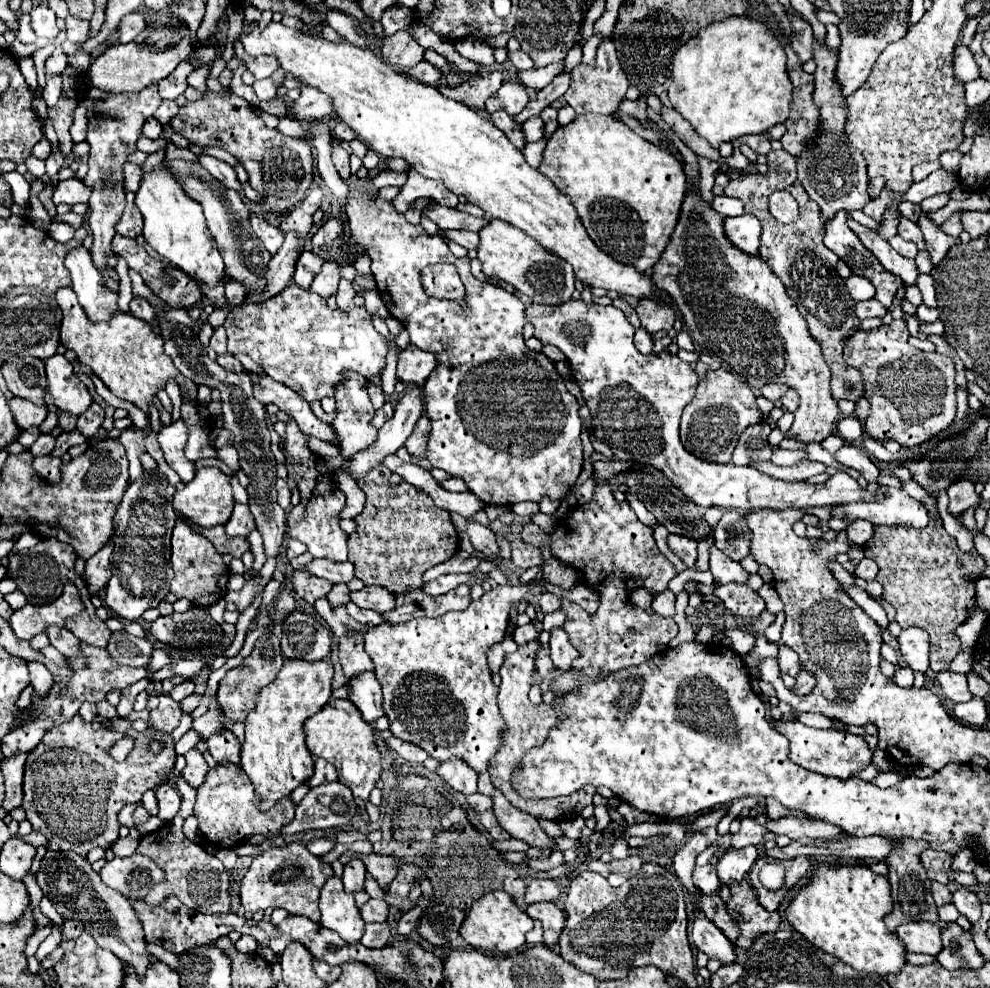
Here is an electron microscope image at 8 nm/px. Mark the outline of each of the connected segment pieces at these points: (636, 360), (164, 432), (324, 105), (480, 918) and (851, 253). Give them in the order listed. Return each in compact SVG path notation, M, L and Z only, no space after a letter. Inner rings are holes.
M571 299L553 307L531 303L525 307L525 317L535 327L535 337L541 343L551 343L565 353L571 373L591 409L595 423L593 435L609 445L613 457L619 461L655 465L655 469L665 473L693 503L751 513L757 509L807 509L819 505L849 505L851 501L875 501L875 493L879 493L881 487L871 483L863 489L847 473L835 473L823 485L807 485L803 481L785 483L753 467L711 463L693 457L679 439L679 417L681 409L693 399L699 377L689 363L667 349L649 355L639 353L633 343L635 329L621 309Z
M182 419L173 423L171 427L161 425L161 429L157 433L157 441L159 441L161 451L165 453L165 461L181 477L183 483L191 481L195 475L193 463L189 463L183 455L183 447L187 443L187 437L189 437L189 429L187 429L187 423Z
M301 87L301 95L297 101L291 103L289 111L293 119L307 123L307 125L323 121L329 115L333 115L331 99L313 87Z
M491 891L483 895L481 899L473 901L471 909L467 911L467 917L461 925L463 939L479 951L485 951L489 955L505 955L525 945L525 933L533 929L533 919L515 905L509 893L505 891Z
M845 211L837 213L831 221L823 219L823 223L825 223L825 241L823 241L825 247L831 249L841 261L845 261L855 275L873 281L873 285L877 287L875 299L883 307L889 307L893 303L897 287L901 285L901 279L887 273L879 265L879 261L875 261L875 255L871 255L869 249L859 241L859 237L855 237L855 233L847 225Z

